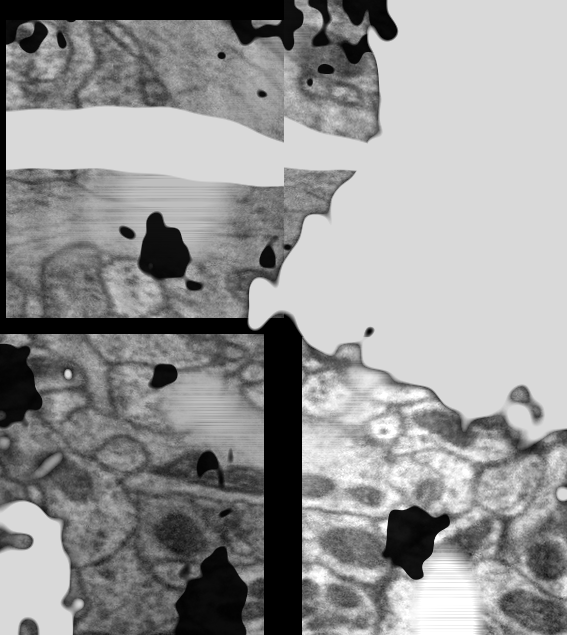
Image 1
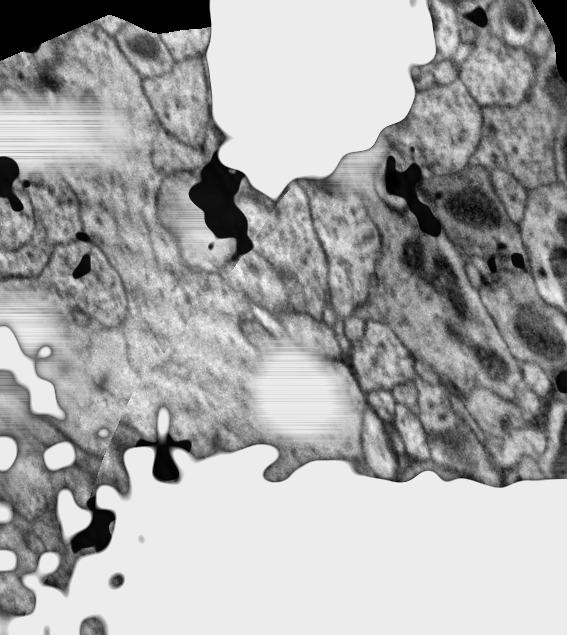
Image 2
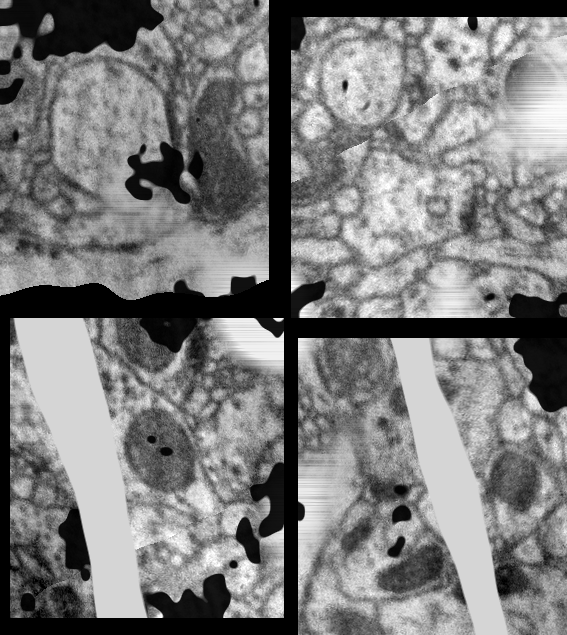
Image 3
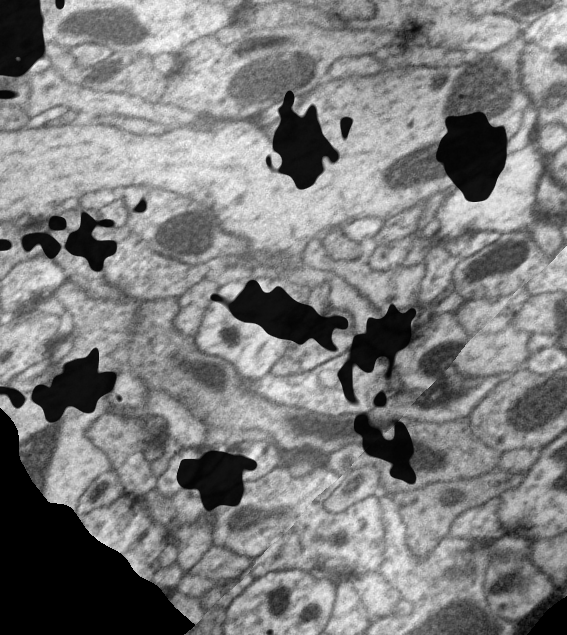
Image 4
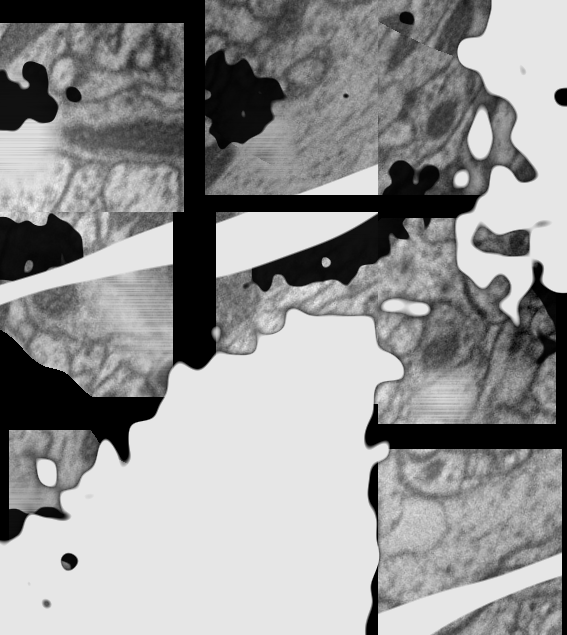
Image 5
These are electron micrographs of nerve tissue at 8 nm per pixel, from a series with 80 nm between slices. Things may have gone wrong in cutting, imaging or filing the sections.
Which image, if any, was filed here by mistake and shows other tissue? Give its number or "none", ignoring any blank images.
3

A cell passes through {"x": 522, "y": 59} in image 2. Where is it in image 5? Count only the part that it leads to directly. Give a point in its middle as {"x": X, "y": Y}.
{"x": 440, "y": 225}

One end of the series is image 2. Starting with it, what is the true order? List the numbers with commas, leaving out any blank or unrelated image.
2, 1, 5, 4

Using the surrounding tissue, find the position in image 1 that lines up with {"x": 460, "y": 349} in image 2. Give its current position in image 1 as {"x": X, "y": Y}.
{"x": 344, "y": 473}

